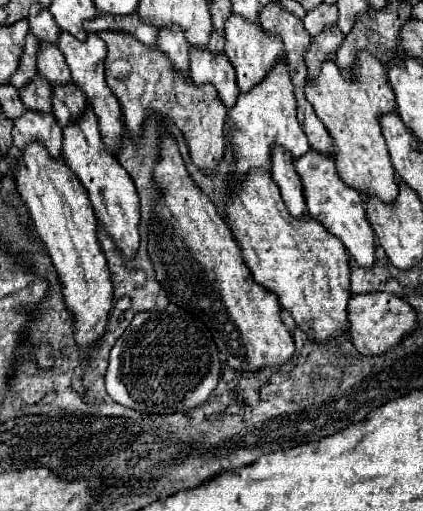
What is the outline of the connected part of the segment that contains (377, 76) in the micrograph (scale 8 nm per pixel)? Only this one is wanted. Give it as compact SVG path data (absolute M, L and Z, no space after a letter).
M365 49L359 51L351 71L351 77L345 77L335 59L325 59L317 79L307 81L305 97L333 137L333 159L339 177L359 193L375 195L385 203L391 203L397 195L397 179L381 135L379 115L397 109L395 95L387 81L385 65L381 65L381 61L375 55L371 57Z

